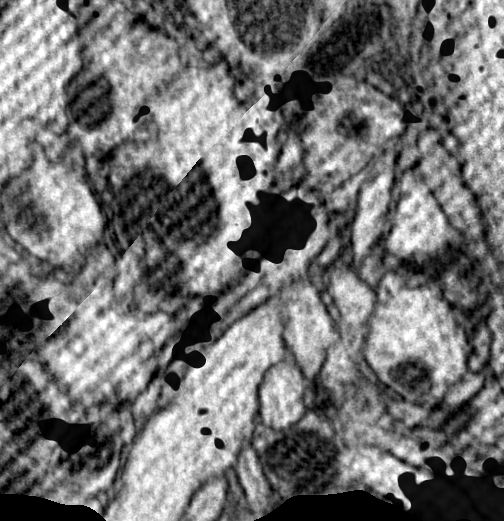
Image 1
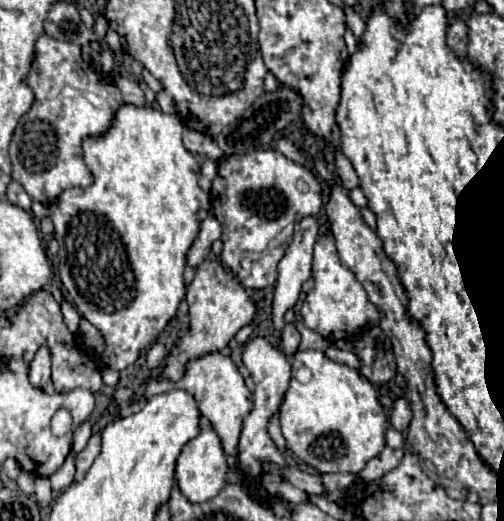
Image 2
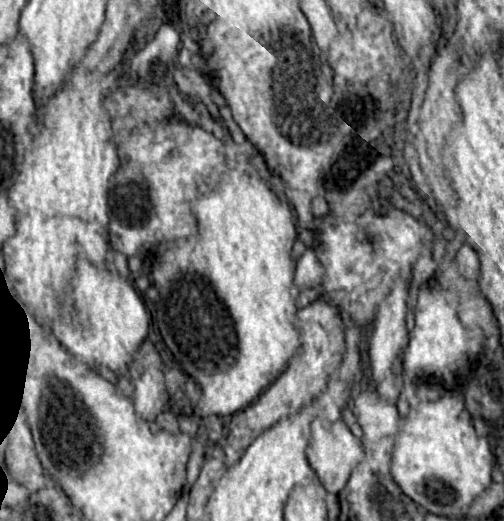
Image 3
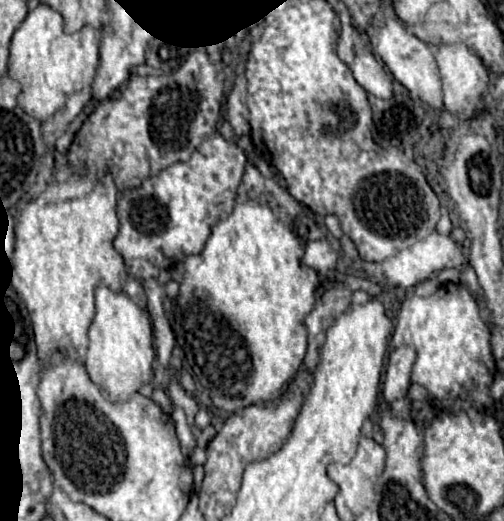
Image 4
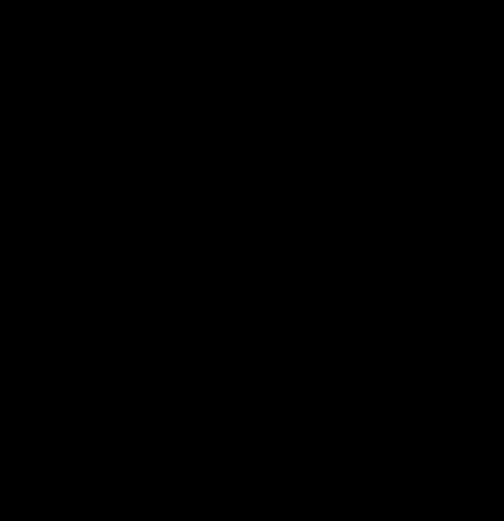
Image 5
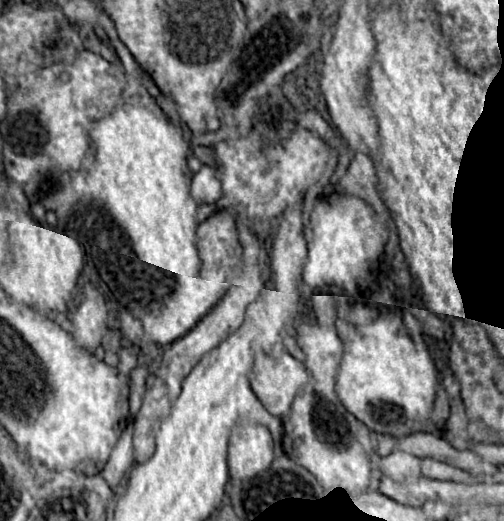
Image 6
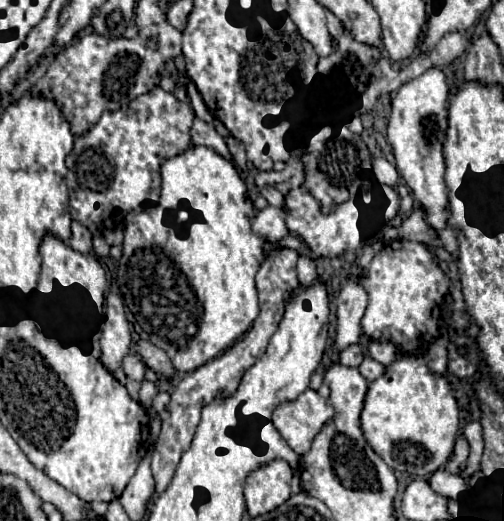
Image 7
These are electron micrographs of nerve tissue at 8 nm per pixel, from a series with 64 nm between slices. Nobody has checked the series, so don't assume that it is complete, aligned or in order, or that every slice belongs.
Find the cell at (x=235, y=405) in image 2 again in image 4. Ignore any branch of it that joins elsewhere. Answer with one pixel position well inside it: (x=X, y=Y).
(x=357, y=482)

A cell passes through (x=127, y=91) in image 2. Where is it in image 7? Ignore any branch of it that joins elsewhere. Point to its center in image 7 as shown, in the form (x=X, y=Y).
(x=204, y=134)

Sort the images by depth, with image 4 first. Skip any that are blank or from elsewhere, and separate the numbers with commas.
4, 7, 6, 3, 1, 2

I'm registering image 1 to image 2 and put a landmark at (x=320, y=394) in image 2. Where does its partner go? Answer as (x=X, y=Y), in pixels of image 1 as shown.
(x=401, y=317)

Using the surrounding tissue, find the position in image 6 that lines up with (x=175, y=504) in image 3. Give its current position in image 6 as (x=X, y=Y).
(x=119, y=436)

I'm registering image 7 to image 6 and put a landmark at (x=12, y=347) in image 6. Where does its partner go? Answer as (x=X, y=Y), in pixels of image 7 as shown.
(x=34, y=369)

